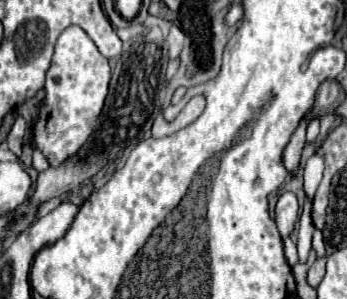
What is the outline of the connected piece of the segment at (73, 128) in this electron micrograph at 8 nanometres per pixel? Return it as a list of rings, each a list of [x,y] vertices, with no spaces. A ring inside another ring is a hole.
[[[79,26],[67,28],[55,44],[53,62],[45,80],[47,96],[39,110],[39,120],[33,126],[33,142],[47,156],[51,166],[61,166],[75,156],[93,134],[107,98],[109,78],[109,62],[99,54],[93,40]]]

